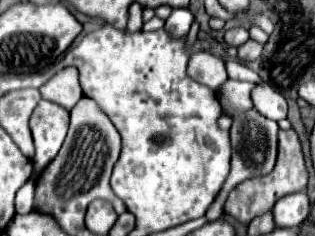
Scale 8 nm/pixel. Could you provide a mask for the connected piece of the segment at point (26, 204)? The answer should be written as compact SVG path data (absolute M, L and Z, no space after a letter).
M26 181L16 193L16 213L30 213L34 199L34 181Z

